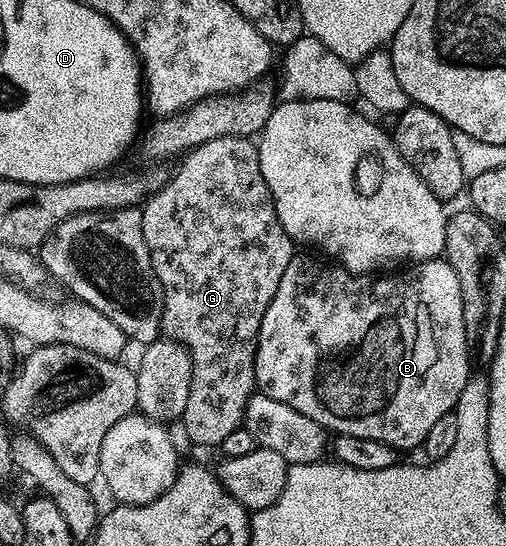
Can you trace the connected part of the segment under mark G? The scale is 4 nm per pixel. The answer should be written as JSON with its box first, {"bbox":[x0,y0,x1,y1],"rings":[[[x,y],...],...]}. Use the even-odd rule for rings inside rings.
{"bbox":[141,135,296,448],"rings":[[[242,135],[233,137],[217,137],[213,141],[205,141],[197,145],[192,151],[186,152],[182,156],[180,165],[176,171],[170,172],[167,184],[152,195],[146,203],[142,204],[141,229],[143,230],[143,245],[146,258],[151,258],[153,278],[161,292],[161,310],[159,313],[159,330],[168,339],[173,339],[192,357],[198,357],[191,364],[191,380],[189,381],[188,397],[181,416],[183,431],[195,443],[200,443],[203,447],[218,448],[220,443],[225,441],[229,433],[233,433],[241,427],[245,405],[249,397],[256,390],[255,386],[255,340],[259,338],[259,326],[265,317],[265,309],[269,301],[273,301],[273,293],[281,281],[281,273],[285,273],[285,265],[296,254],[296,244],[285,233],[285,229],[279,224],[279,218],[275,212],[275,206],[271,200],[269,189],[265,185],[265,177],[261,177],[261,165],[259,164],[258,146],[250,138]],[[218,355],[224,355],[231,359],[231,363],[226,363],[223,359],[215,359]]]}

